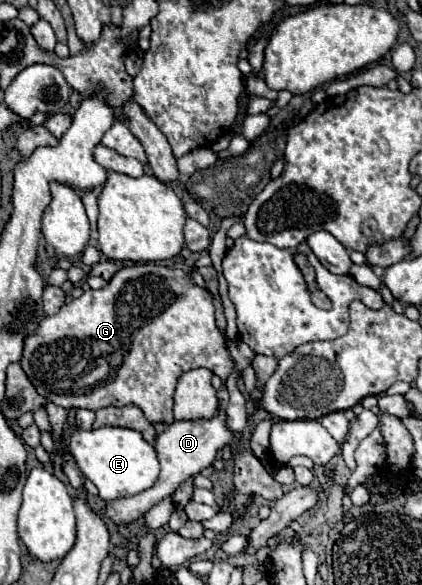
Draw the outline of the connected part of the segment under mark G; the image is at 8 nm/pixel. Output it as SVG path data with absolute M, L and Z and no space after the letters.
M157 263L121 267L103 289L91 289L63 305L57 315L45 317L37 333L25 339L23 359L19 363L37 391L55 405L91 411L109 405L135 405L151 423L163 425L175 421L173 393L179 377L187 369L207 367L221 379L227 379L235 367L225 345L225 335L215 323L213 295L197 287L189 273Z

